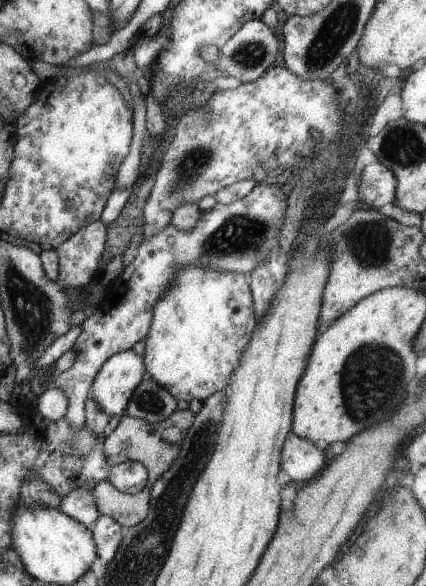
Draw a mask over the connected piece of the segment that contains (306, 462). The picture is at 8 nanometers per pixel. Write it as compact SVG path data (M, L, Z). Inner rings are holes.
M296 434L286 438L282 454L282 469L288 473L291 482L308 481L318 475L326 465L324 449L320 451L313 440Z

